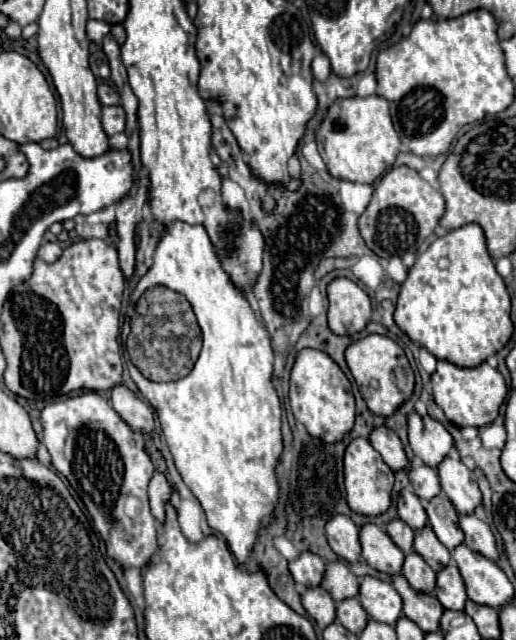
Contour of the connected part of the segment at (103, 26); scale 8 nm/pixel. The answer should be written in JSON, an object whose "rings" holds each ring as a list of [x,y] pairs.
{"rings":[[[89,20],[87,22],[87,36],[91,42],[95,42],[97,46],[101,46],[103,38],[111,32],[111,26],[107,22],[99,22],[99,20]]]}

